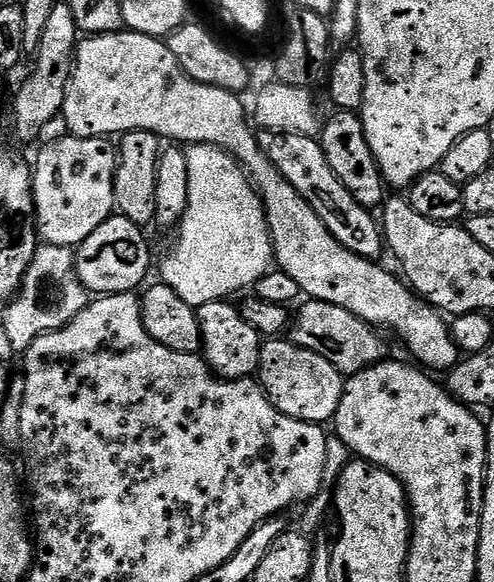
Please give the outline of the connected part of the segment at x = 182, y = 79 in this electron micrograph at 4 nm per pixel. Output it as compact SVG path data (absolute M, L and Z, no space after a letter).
M120 31L109 35L88 36L80 40L75 51L75 70L71 72L71 82L67 85L61 121L67 124L66 132L73 137L110 138L111 133L122 135L140 129L156 133L161 139L167 140L168 137L171 140L168 142L171 143L216 145L218 149L225 150L242 165L251 188L263 200L263 210L267 212L267 226L271 232L271 246L275 248L274 264L285 275L297 279L300 290L308 298L345 307L345 311L353 311L353 315L380 330L392 329L407 344L408 351L416 357L412 358L424 370L446 371L459 364L461 354L451 334L448 318L412 292L406 280L398 276L395 278L389 270L382 269L378 260L349 251L331 234L329 227L321 223L321 215L317 215L317 211L313 211L313 207L305 203L297 187L293 187L293 183L289 183L289 179L285 179L285 175L281 175L281 171L277 171L277 167L269 163L269 155L265 155L259 145L259 138L249 120L248 110L247 113L243 110L239 100L241 97L238 93L230 93L221 87L202 85L193 80L181 67L181 63L177 63L166 40L144 33Z

